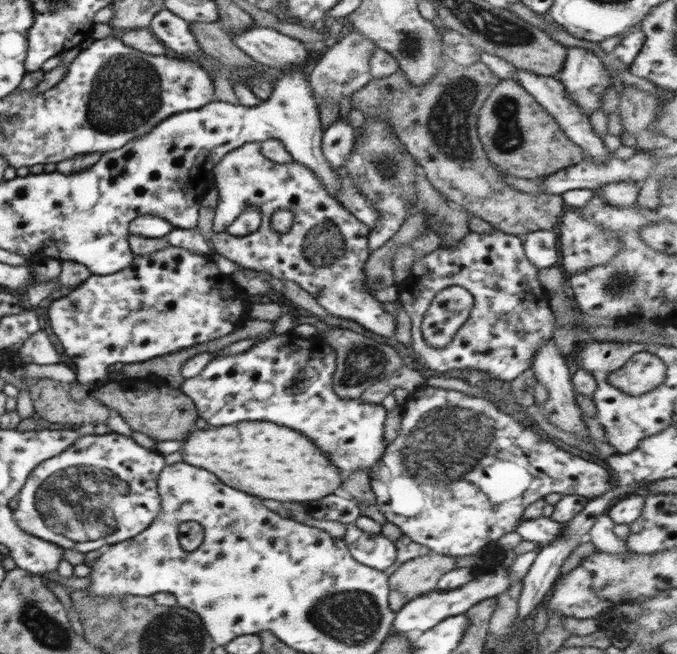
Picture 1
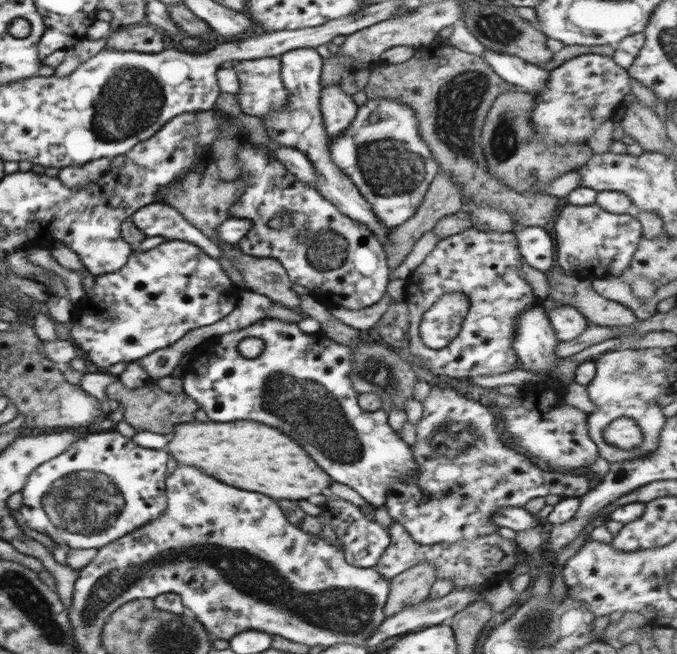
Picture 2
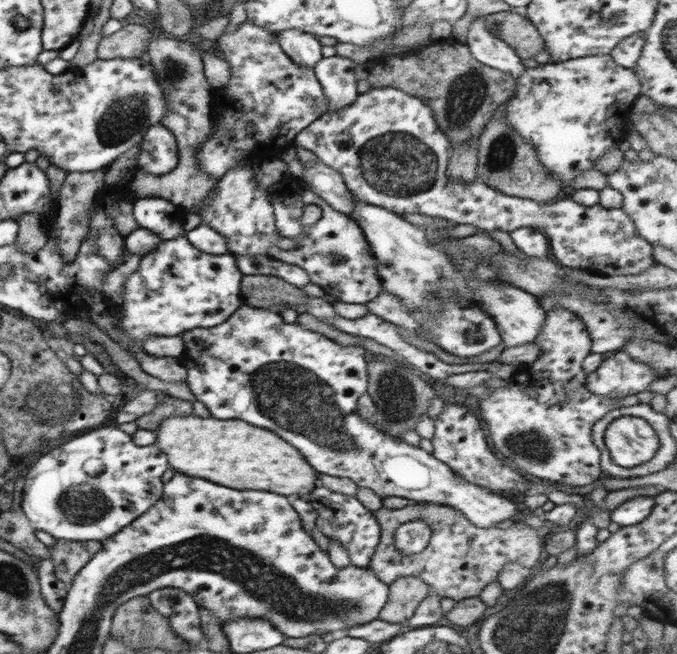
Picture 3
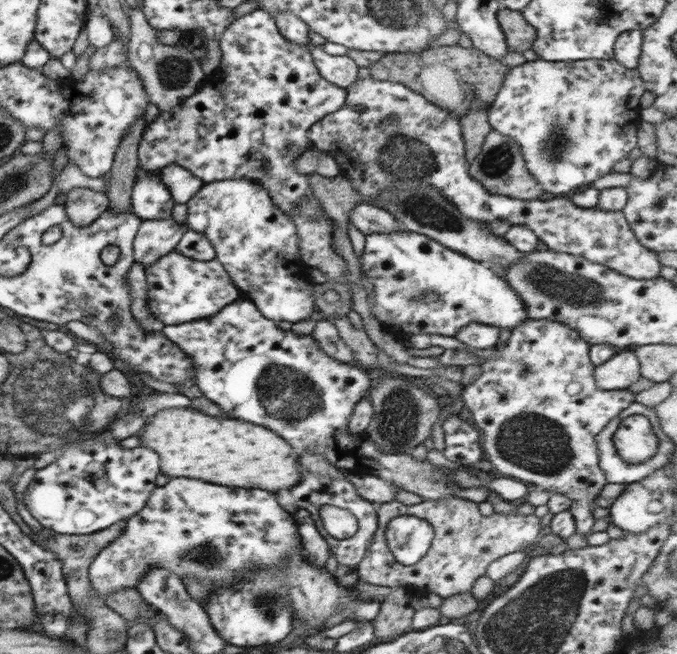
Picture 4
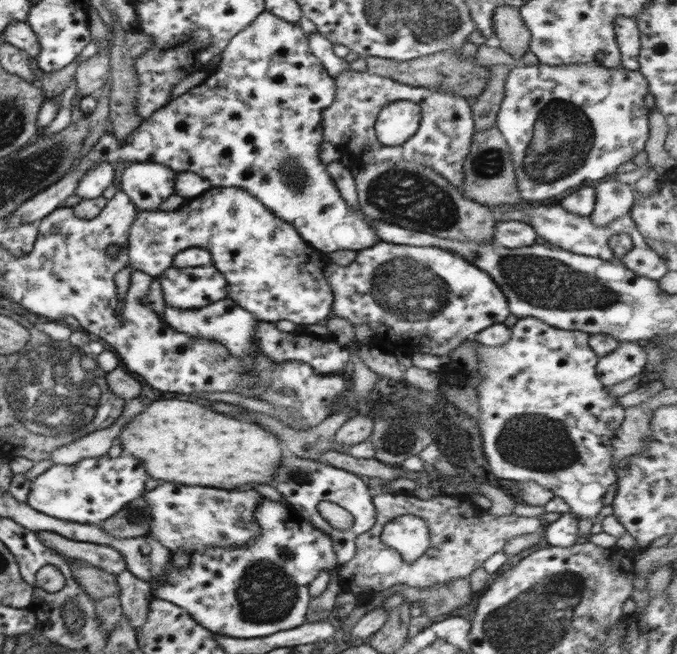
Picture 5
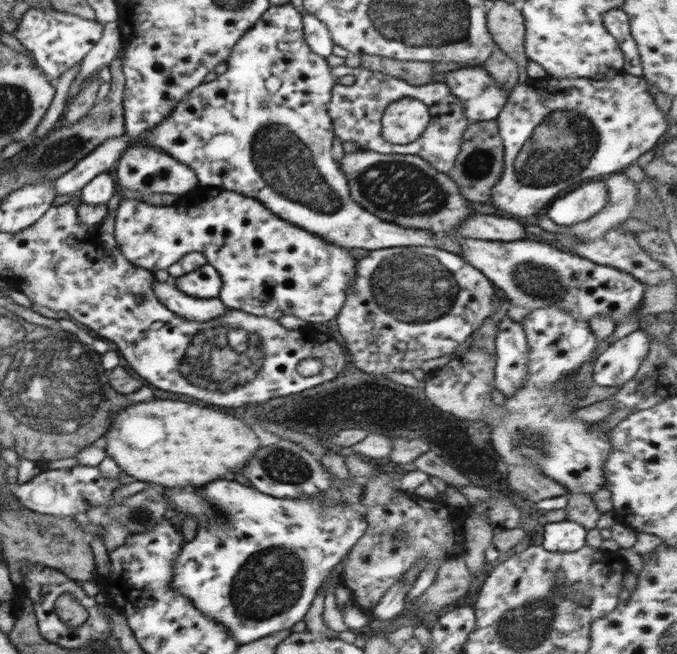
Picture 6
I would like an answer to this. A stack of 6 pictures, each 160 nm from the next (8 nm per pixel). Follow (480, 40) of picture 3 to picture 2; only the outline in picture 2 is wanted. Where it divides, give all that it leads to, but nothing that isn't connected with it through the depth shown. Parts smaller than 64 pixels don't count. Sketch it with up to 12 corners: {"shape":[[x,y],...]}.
{"shape":[[485,49],[482,58],[506,82],[533,95],[549,70]]}

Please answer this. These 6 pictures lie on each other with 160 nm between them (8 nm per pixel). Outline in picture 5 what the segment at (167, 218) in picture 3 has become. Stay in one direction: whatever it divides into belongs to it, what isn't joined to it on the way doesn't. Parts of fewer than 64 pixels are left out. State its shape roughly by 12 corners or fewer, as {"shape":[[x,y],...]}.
{"shape":[[158,163],[126,165],[120,177],[138,211],[174,195],[177,172]]}

